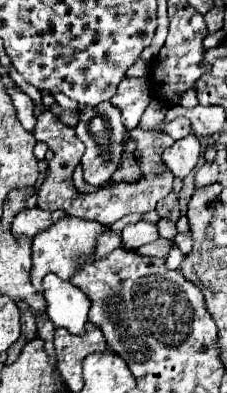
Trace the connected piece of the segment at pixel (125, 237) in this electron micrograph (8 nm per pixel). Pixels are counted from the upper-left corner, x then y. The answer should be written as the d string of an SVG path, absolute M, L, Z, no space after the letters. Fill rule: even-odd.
M138 221L134 225L128 225L122 231L122 247L126 247L126 249L136 249L136 247L146 245L156 239L158 239L158 229L154 223Z

